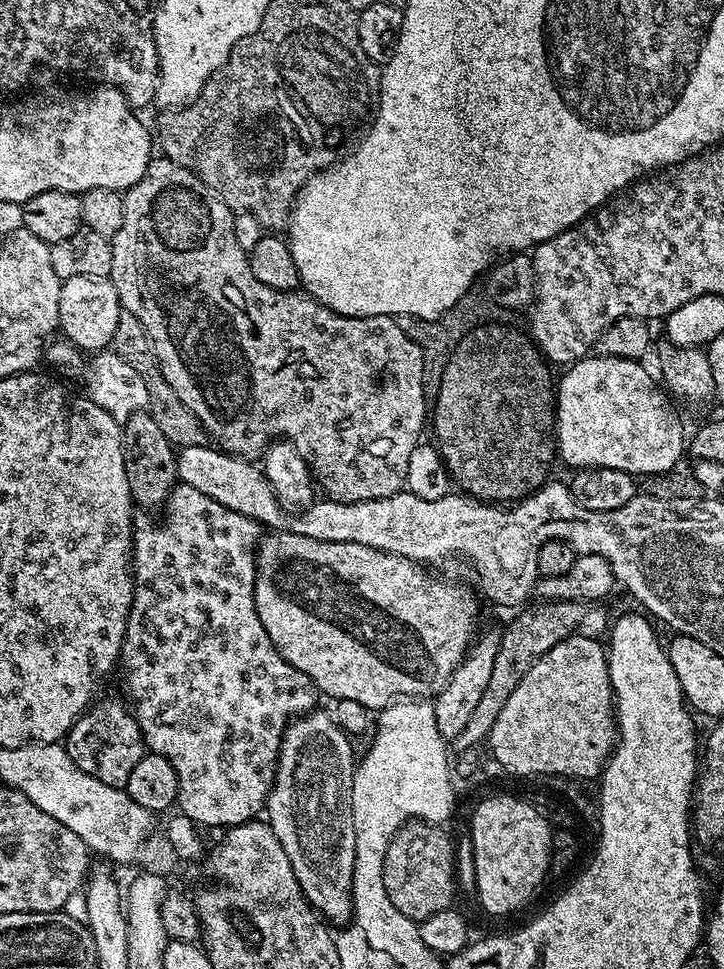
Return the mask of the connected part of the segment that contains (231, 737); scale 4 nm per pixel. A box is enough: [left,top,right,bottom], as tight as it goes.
[118,483,318,830]

